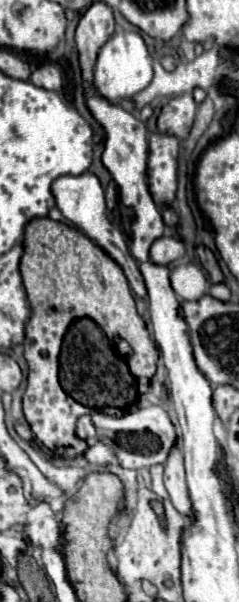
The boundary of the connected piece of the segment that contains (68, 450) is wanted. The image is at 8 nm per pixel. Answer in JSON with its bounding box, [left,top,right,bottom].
[20,216,158,458]

